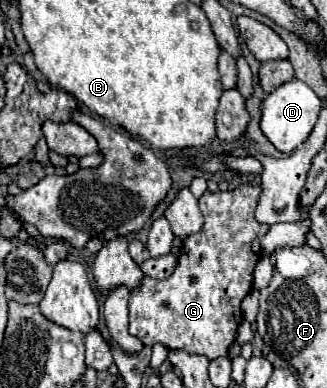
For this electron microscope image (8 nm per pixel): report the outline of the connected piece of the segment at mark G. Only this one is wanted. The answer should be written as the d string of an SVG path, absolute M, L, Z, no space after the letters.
M241 184L235 190L227 190L227 192L207 190L199 198L199 208L203 212L205 224L197 234L191 234L183 240L175 272L165 280L143 276L141 286L131 292L129 332L137 336L145 346L163 344L169 350L203 354L209 360L229 354L229 348L237 336L237 328L243 320L241 300L253 290L253 270L261 258L259 238L269 232L267 224L255 220L255 208L259 204L259 196L261 196L261 186Z

